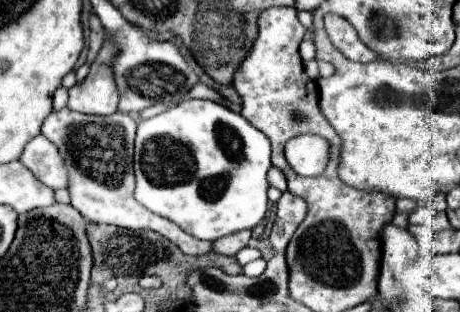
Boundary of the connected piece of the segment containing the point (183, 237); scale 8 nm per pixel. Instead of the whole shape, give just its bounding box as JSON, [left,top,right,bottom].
[41,109,211,255]

